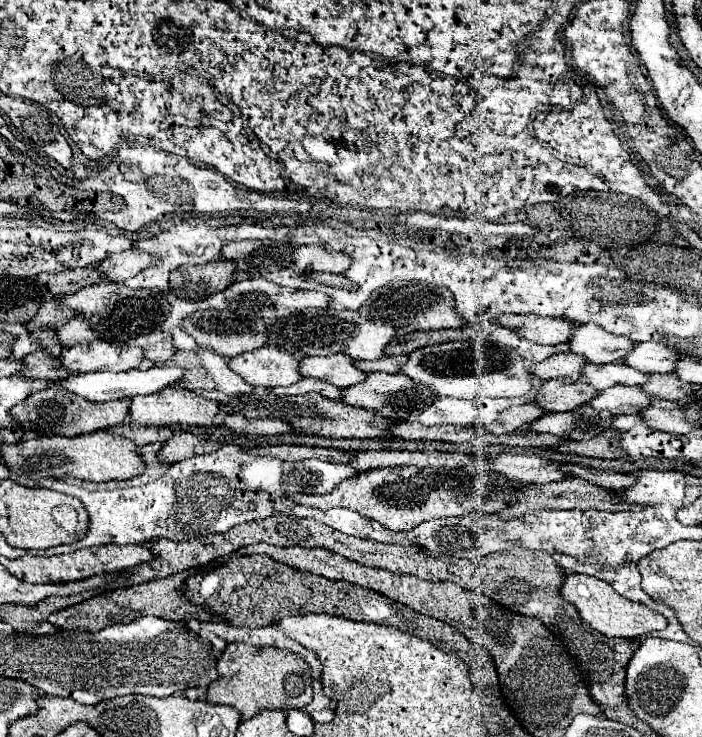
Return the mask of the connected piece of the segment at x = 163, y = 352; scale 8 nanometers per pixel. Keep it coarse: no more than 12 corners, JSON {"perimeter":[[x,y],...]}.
{"perimeter":[[163,330],[139,336],[129,344],[141,346],[151,362],[173,358],[171,334]]}

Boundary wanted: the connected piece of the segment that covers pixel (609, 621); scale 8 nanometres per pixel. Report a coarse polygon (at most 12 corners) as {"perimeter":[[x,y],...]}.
{"perimeter":[[569,574],[561,596],[607,638],[639,638],[667,618],[609,582]]}

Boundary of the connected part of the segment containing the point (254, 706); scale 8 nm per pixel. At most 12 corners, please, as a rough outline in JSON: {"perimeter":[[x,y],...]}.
{"perimeter":[[233,642],[207,702],[243,720],[305,708],[309,664],[275,646]]}

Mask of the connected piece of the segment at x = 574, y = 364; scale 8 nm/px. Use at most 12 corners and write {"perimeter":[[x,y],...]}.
{"perimeter":[[573,352],[555,354],[535,364],[541,380],[577,382],[587,358]]}

